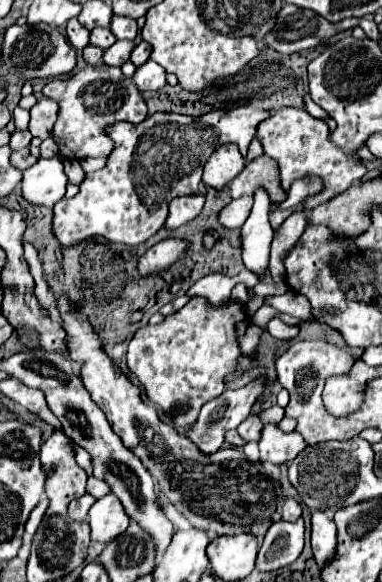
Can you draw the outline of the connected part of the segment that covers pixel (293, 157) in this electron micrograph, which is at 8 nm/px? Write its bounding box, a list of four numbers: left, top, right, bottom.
[258,108,366,208]

